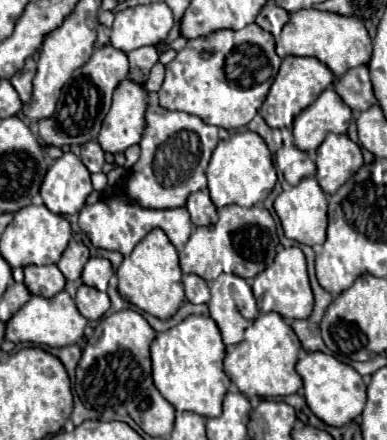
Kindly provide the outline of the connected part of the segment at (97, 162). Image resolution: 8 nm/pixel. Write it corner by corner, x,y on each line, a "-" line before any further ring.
88,142
82,146
82,154
80,154
84,166
90,170
90,172
102,172
102,166
104,166
104,152
100,148
98,142

